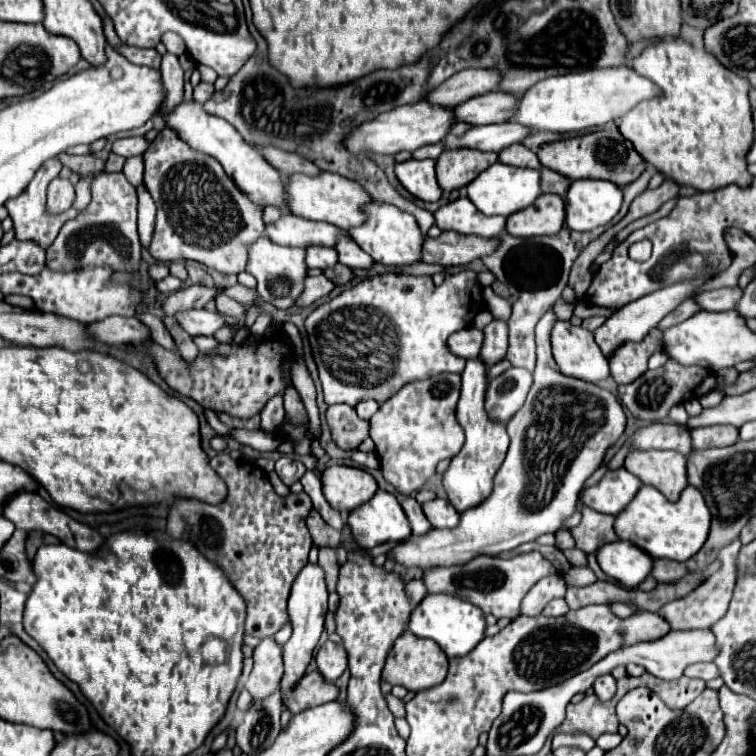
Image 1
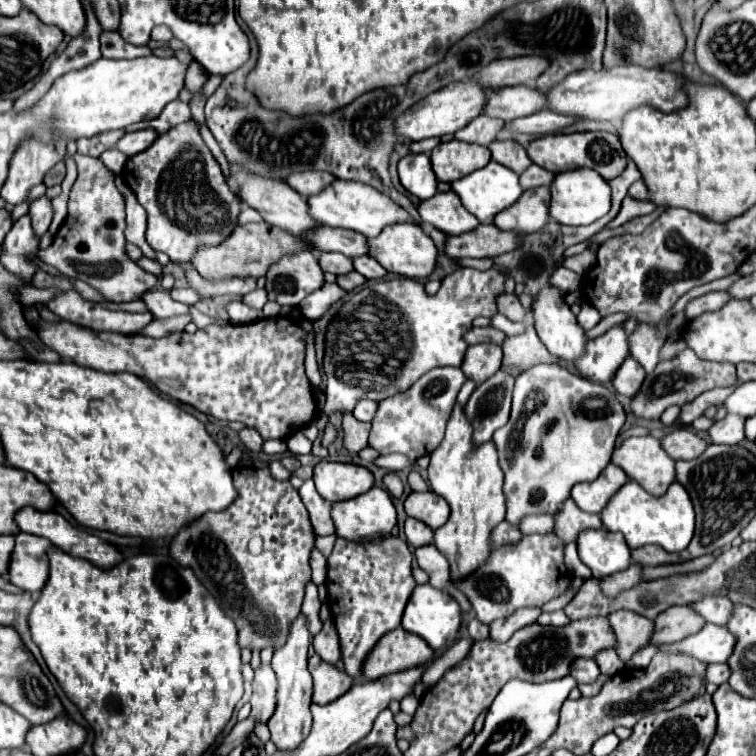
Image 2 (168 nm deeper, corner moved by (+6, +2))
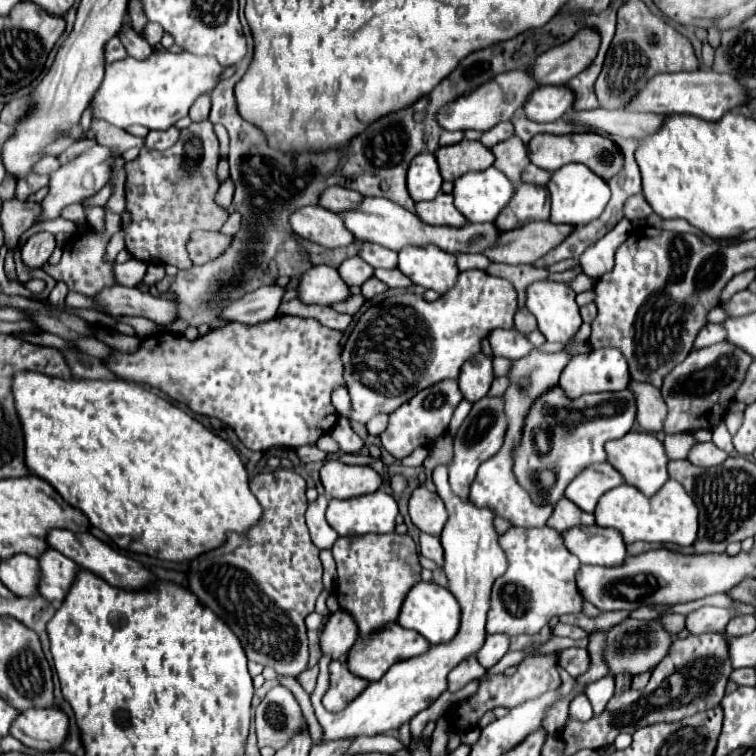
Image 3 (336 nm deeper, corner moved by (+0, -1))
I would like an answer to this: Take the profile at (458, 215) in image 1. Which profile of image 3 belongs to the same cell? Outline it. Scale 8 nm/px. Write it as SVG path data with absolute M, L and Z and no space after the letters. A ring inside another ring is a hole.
M438 193L432 201L416 203L416 215L428 225L462 227L466 223L464 215L458 213L458 209L454 207L452 195L446 195L446 193Z

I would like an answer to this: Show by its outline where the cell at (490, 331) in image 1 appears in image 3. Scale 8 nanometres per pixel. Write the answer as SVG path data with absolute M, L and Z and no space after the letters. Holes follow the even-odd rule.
M480 353L462 365L458 385L460 385L464 399L470 403L476 403L478 399L486 397L492 379L494 379L492 359L486 357L484 353Z

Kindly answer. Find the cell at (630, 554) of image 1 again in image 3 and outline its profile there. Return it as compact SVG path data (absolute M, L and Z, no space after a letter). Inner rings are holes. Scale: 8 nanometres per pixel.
M582 525L572 527L562 535L566 549L572 551L584 565L602 565L602 567L620 567L626 559L626 545L618 531Z

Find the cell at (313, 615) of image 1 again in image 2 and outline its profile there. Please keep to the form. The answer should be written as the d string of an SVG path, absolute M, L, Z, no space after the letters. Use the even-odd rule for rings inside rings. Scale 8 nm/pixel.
M300 612L296 620L292 620L290 634L284 646L280 646L274 652L272 658L272 670L278 678L278 694L276 694L276 712L268 720L268 728L272 732L272 742L276 748L296 748L306 734L310 732L312 716L310 716L310 704L312 704L312 676L308 672L308 646L310 646L310 632L308 632L308 618Z

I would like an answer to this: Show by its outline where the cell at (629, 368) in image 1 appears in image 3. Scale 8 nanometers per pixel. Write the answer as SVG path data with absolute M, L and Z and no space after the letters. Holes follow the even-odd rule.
M632 381L628 389L634 391L636 395L638 425L644 431L652 431L652 433L662 431L666 419L666 403L660 391L656 387L650 387L650 383L640 383L640 381Z

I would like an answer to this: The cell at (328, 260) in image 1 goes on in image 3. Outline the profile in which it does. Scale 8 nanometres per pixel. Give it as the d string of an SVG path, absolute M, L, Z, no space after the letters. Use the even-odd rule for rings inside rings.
M352 257L352 259L346 259L340 267L338 267L338 273L340 277L350 285L362 285L366 283L370 277L374 277L374 267L370 267L368 263L364 263L364 259L360 257Z

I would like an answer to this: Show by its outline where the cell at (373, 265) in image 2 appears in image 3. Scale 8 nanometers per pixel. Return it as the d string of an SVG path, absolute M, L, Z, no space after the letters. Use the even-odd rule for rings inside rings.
M376 269L374 277L384 281L390 289L408 289L408 287L412 287L412 281L406 275L402 275L402 271L398 271L398 269L390 269L390 271L388 269Z

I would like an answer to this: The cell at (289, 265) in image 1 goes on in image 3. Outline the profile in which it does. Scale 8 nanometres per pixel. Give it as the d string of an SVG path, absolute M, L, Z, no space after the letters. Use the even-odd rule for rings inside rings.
M322 265L302 275L298 293L304 303L318 303L318 305L334 305L350 297L350 289L342 281L338 271L334 271L334 267Z

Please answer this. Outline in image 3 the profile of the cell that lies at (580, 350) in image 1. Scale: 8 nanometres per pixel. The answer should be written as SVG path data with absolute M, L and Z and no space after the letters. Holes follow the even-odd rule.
M532 283L526 289L526 307L538 319L538 329L548 341L560 341L566 345L582 325L576 293L568 283Z

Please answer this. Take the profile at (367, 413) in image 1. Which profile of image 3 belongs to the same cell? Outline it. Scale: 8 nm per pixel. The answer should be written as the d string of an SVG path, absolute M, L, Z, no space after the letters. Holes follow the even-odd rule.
M376 415L366 423L370 435L380 435L386 429L386 425L388 425L388 415Z

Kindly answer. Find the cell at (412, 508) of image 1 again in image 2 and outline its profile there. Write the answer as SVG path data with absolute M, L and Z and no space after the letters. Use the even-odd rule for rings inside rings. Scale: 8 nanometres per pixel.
M406 518L406 524L404 524L404 532L406 532L406 538L408 538L408 544L412 544L414 548L418 546L426 546L432 542L432 528L428 528L424 522L416 520L416 518Z

